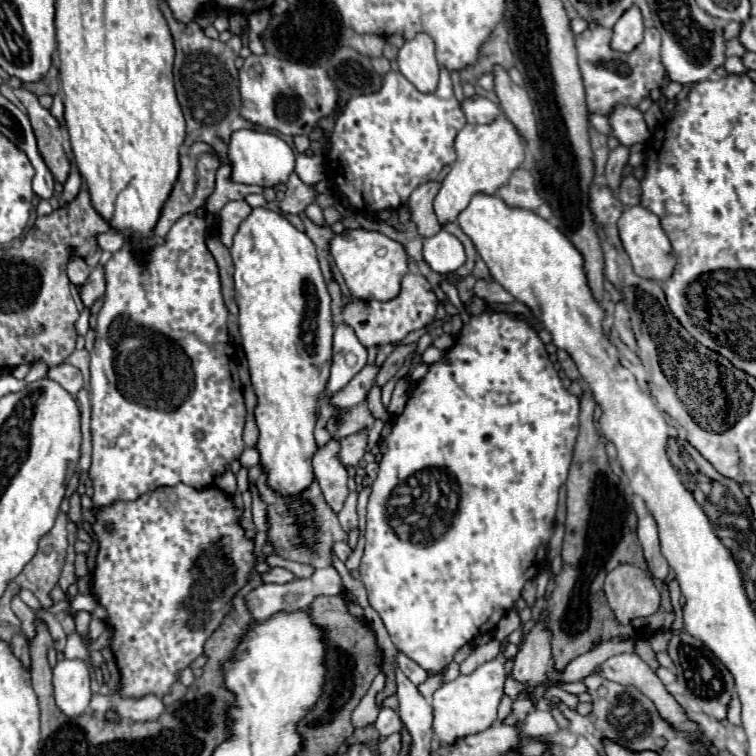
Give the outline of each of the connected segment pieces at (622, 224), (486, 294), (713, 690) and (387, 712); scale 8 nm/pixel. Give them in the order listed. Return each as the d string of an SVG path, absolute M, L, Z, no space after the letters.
M642 205L626 207L622 217L618 219L618 231L620 231L624 251L628 253L636 275L640 275L644 279L652 279L652 281L664 281L664 279L668 279L668 275L672 275L672 267L674 267L676 259L672 255L670 241L660 227L660 219L652 211L644 209Z
M478 279L474 285L474 295L484 299L486 303L512 303L514 297L504 291L502 285L498 285L492 279Z
M674 635L670 639L670 647L668 647L668 655L674 661L674 673L678 677L678 685L682 689L682 693L692 699L700 711L704 711L706 715L722 721L726 719L728 713L728 705L730 701L736 697L736 683L734 677L730 675L730 671L720 663L720 659L716 655L712 655L712 651L700 643L700 639L692 637L692 635Z
M382 707L382 709L380 709L380 715L378 715L376 723L374 723L374 727L378 729L378 733L380 733L382 737L388 737L388 735L400 731L402 719L400 719L400 715L398 715L394 709Z

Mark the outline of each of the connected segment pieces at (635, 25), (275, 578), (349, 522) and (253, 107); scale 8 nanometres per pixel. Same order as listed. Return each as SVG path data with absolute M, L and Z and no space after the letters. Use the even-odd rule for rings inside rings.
M634 5L614 25L610 47L614 51L620 51L620 53L630 53L640 43L642 33L644 33L642 15L640 15L640 9Z
M276 567L270 573L264 573L262 577L264 577L266 583L290 583L290 581L296 581L298 579L292 571L282 569L282 567Z
M350 493L346 503L344 503L344 509L338 513L338 519L340 519L340 525L346 533L350 533L352 529L358 527L358 515L356 515L356 497L358 493Z
M270 53L266 55L250 55L244 59L244 65L240 67L240 117L250 121L252 125L278 131L282 135L310 135L314 125L320 117L332 115L336 109L338 93L332 81L328 79L328 73L322 67L304 67L298 63L282 61Z

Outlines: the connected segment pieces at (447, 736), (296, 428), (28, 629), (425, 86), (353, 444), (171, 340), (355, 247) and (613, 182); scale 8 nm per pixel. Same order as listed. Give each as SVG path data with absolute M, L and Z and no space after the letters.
M504 655L480 665L470 675L458 675L454 681L444 683L432 695L434 709L434 735L440 743L452 743L458 737L466 737L472 733L480 733L488 729L496 721L496 709L504 693Z
M254 207L234 235L230 255L234 261L236 303L240 307L238 329L250 365L252 387L258 395L254 415L260 429L260 439L256 449L260 451L260 463L268 471L268 485L282 495L296 495L314 479L310 465L310 457L316 453L312 435L316 427L314 411L320 393L326 389L332 363L334 325L330 317L330 295L326 291L326 281L316 259L314 243L306 233L292 227L292 223L278 211L268 207Z
M18 595L12 599L12 611L22 621L22 633L24 633L24 637L28 641L32 641L36 637L36 613L26 603L22 603L22 599Z
M418 33L404 41L398 51L398 69L418 91L434 91L438 83L438 61L434 57L432 37Z
M364 431L340 439L340 461L344 467L348 465L358 465L358 461L364 457L364 447L366 447L366 435Z
M184 215L180 217L170 233L166 235L164 245L154 245L148 255L138 259L132 249L124 247L110 255L108 263L104 263L104 279L106 279L106 293L104 303L98 313L96 325L96 341L90 359L90 403L92 403L92 467L90 479L94 485L92 501L94 505L108 505L116 499L132 501L142 493L162 487L162 485L176 485L186 483L192 487L206 487L212 483L214 473L224 473L224 467L240 457L244 443L242 443L242 429L244 429L244 397L242 397L242 383L238 379L238 367L234 357L234 347L228 337L228 329L224 327L228 321L228 309L224 307L222 293L220 293L220 279L218 267L214 257L206 247L206 223L202 217Z
M346 229L342 235L336 233L330 239L330 255L334 257L334 263L340 269L346 285L350 287L352 297L388 301L400 293L400 279L408 271L408 255L398 241L378 231Z
M618 145L616 149L610 151L608 163L606 163L606 179L608 179L608 185L612 187L612 191L618 189L620 173L626 163L628 163L628 147L626 145Z

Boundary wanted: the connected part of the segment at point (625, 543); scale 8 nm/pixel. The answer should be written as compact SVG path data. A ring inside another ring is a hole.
M590 391L580 395L580 433L574 449L574 459L568 473L568 517L566 517L566 535L562 545L562 571L554 579L554 591L546 603L546 629L552 633L552 659L554 669L564 671L566 665L582 653L592 649L596 639L606 641L614 637L630 639L650 639L660 629L670 629L674 621L674 609L670 603L670 593L666 581L652 577L658 591L662 593L660 609L644 619L636 619L630 625L616 623L606 599L604 599L604 579L614 567L622 563L636 565L646 571L646 561L642 557L642 547L636 537L636 513L626 501L620 479L614 475L600 441L600 431L594 425L596 401Z

